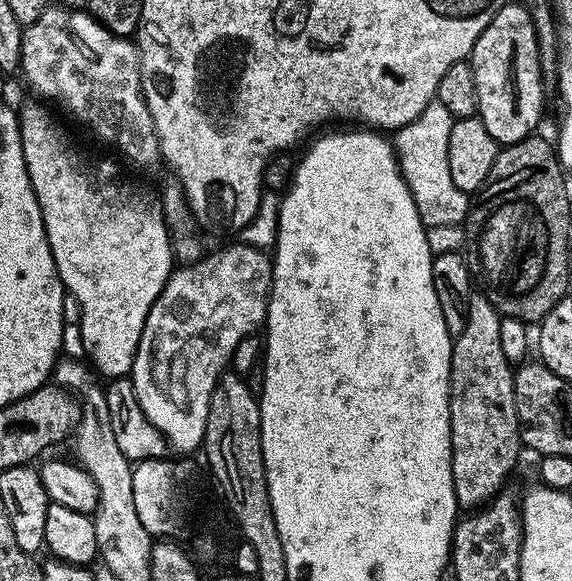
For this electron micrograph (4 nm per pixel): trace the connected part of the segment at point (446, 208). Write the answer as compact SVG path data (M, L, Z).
M433 99L429 105L410 123L395 130L394 148L396 160L400 162L400 174L408 185L410 195L418 207L418 215L429 230L444 229L447 225L460 225L469 220L469 194L454 187L450 179L450 131L454 118L442 103Z

